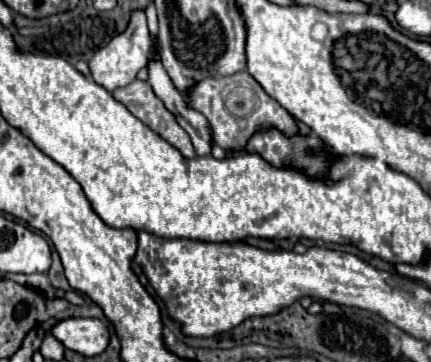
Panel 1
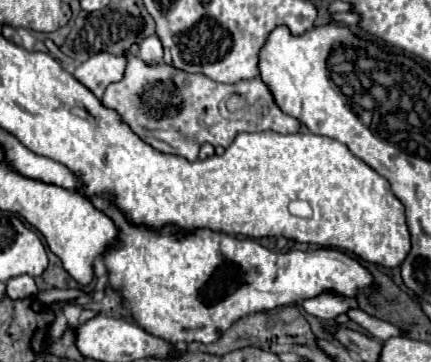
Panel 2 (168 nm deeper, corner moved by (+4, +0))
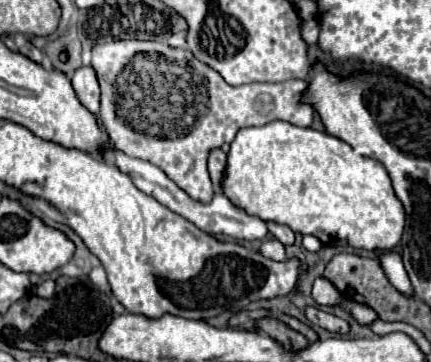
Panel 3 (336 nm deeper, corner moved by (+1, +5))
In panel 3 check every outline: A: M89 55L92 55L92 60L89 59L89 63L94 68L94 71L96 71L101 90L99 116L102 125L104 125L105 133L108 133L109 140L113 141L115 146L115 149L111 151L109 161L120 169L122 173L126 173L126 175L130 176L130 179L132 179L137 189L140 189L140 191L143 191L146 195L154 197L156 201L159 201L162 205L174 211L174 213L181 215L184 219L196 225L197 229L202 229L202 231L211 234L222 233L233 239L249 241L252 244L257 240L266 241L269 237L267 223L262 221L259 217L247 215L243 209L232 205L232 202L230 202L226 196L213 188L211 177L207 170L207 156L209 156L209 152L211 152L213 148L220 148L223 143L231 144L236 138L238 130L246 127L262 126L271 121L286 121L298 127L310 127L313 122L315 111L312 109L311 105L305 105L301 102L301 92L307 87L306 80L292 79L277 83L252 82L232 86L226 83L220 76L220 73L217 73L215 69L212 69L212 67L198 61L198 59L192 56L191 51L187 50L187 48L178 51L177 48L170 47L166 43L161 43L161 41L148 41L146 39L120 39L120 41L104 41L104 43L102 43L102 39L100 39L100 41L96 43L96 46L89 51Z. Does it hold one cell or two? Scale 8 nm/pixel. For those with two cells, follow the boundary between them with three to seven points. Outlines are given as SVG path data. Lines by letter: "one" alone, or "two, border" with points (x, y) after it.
A: two, border (115, 148), (129, 156), (155, 164), (196, 200), (207, 202), (216, 191)

